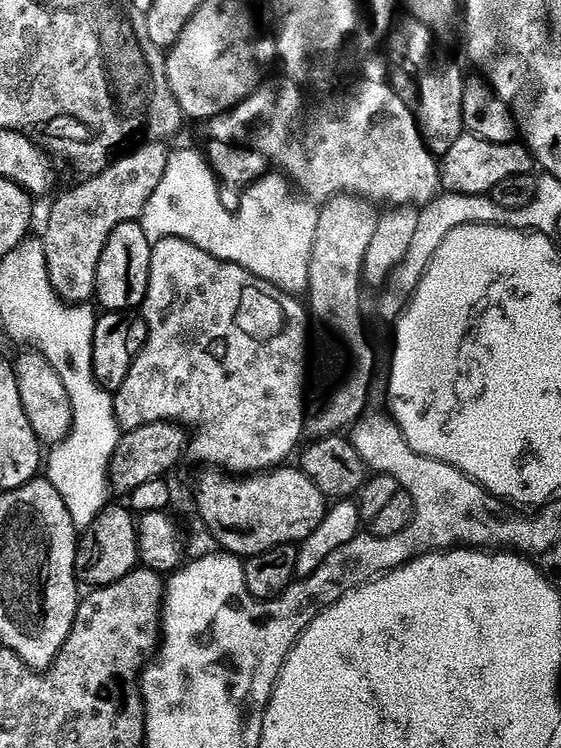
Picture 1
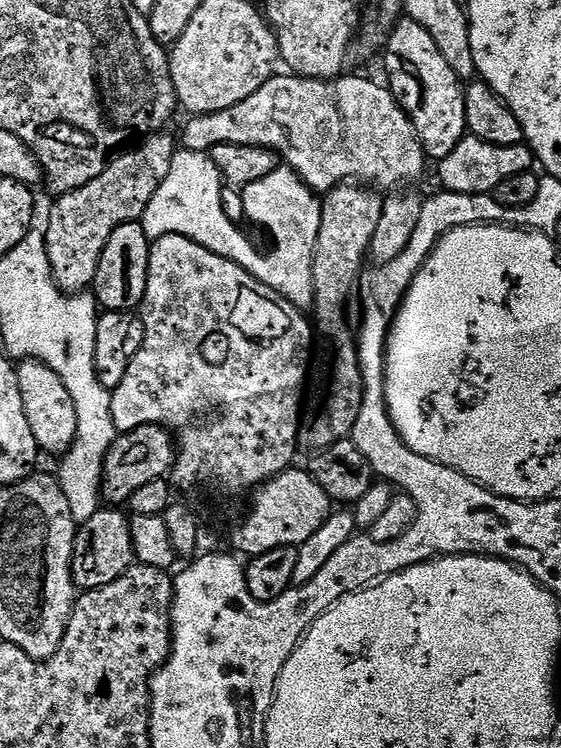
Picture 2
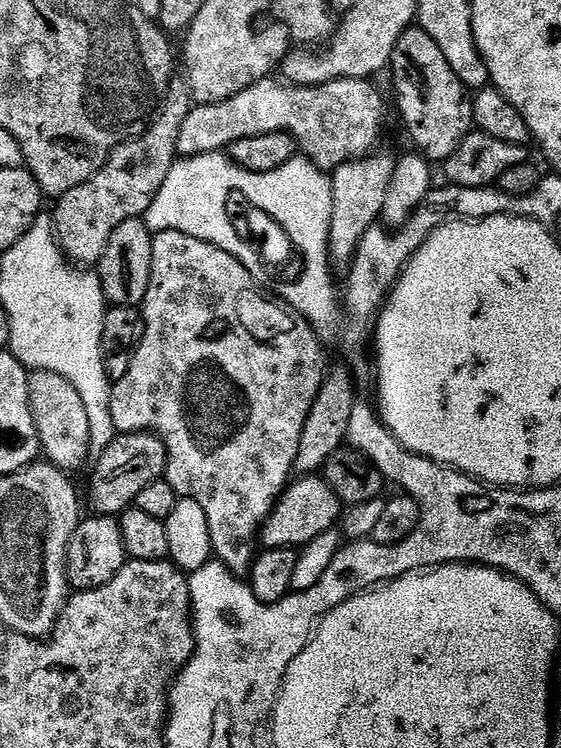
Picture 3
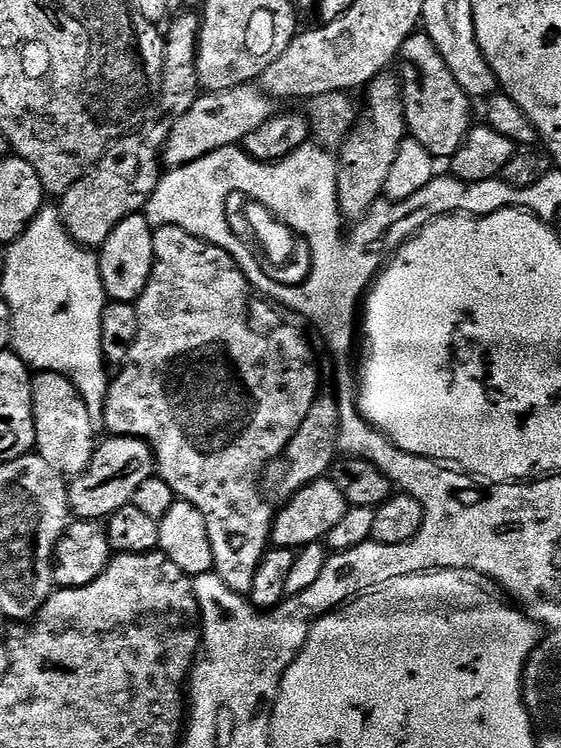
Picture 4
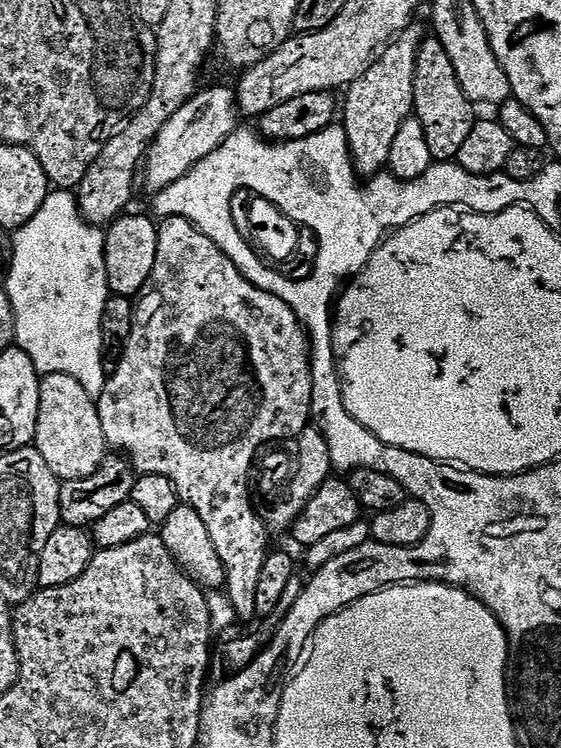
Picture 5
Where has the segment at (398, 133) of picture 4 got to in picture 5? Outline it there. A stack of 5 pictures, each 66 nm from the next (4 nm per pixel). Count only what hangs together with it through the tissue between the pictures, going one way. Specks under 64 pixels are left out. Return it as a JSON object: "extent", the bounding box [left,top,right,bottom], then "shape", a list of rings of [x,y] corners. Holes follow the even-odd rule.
{"extent":[342,26,426,178],"shape":[[[409,26],[399,33],[379,53],[366,74],[362,74],[362,78],[346,89],[348,97],[342,100],[342,127],[346,130],[352,164],[361,177],[371,178],[385,171],[390,150],[394,147],[394,138],[398,130],[402,130],[402,124],[413,115],[416,59],[420,41],[426,36],[426,32],[416,27]]]}

